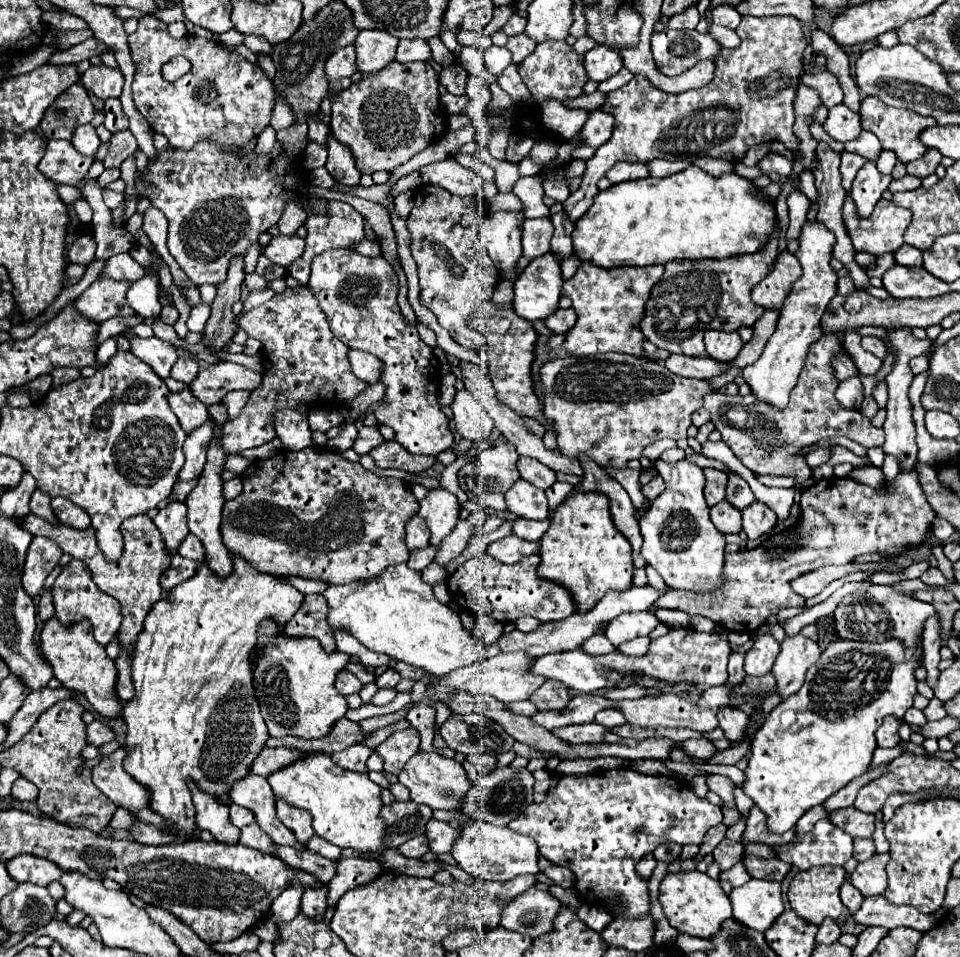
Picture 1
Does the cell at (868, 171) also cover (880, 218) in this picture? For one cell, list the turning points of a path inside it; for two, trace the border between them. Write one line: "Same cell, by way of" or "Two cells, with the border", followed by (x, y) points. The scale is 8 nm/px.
Two cells, with the border (847, 195), (853, 200), (857, 215), (860, 218), (870, 217), (875, 205), (882, 199)

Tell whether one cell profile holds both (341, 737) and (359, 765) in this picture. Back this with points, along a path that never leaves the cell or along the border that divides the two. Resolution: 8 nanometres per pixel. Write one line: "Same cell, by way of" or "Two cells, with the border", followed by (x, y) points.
Two cells, with the border (331, 756), (333, 753), (342, 751), (347, 747), (352, 747), (356, 744), (363, 744)

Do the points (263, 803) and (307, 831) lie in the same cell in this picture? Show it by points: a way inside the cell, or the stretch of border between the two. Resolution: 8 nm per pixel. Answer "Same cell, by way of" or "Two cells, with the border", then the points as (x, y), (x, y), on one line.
Two cells, with the border (275, 797), (277, 817), (285, 827), (290, 829), (290, 832), (294, 833), (297, 841), (304, 844)

